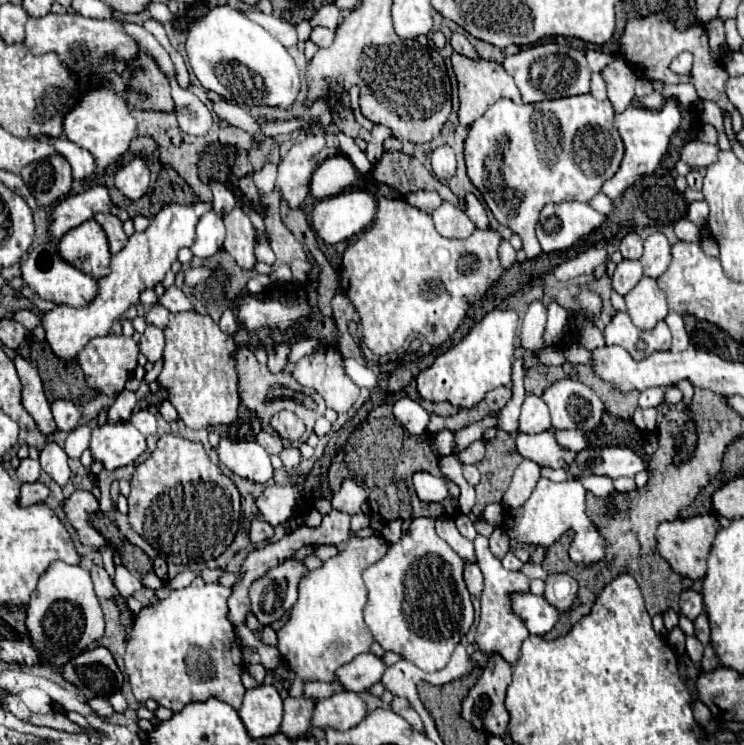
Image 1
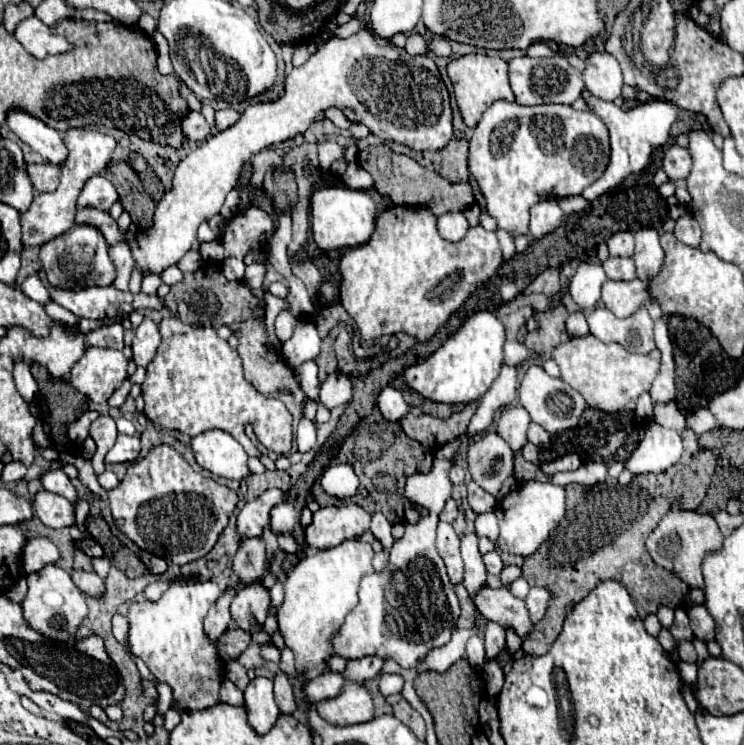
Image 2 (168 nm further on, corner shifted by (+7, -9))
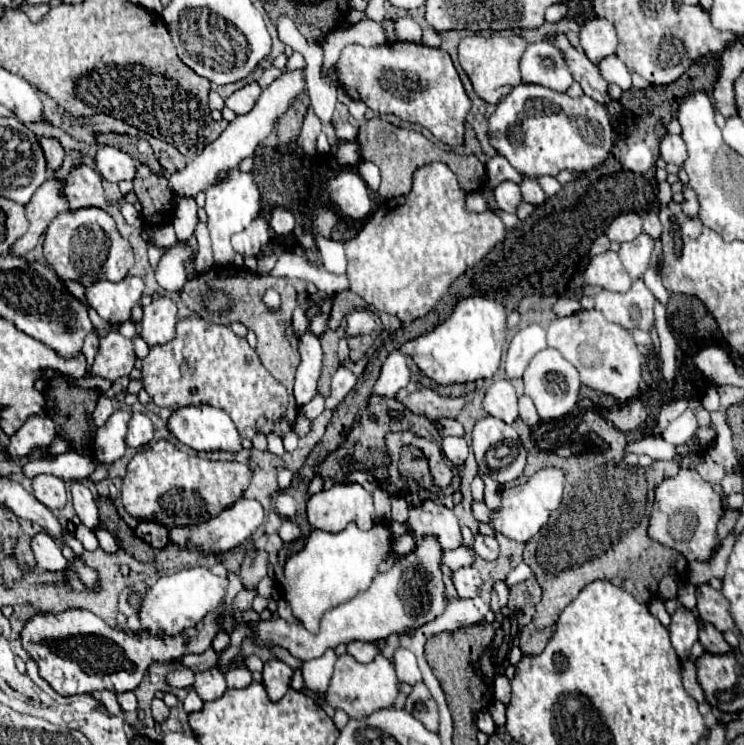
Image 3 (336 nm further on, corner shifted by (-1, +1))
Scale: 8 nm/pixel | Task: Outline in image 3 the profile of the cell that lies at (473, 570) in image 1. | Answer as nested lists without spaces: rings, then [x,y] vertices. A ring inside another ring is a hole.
[[[423,499],[419,505],[409,505],[409,525],[415,541],[433,535],[443,549],[455,549],[461,545],[461,527],[451,509],[443,503]]]

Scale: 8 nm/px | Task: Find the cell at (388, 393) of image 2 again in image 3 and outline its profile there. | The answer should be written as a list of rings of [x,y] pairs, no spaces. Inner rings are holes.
[[[395,349],[387,355],[387,359],[381,367],[381,375],[373,385],[373,393],[385,395],[385,397],[395,397],[395,393],[399,389],[407,387],[407,383],[409,383],[407,359],[399,349]]]

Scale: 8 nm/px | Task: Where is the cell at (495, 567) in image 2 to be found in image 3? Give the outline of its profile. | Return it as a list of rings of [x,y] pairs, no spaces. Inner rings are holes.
[[[475,533],[473,537],[473,551],[487,559],[487,561],[495,561],[497,555],[499,555],[499,545],[497,545],[497,539],[495,537],[487,537],[487,535],[479,535]]]

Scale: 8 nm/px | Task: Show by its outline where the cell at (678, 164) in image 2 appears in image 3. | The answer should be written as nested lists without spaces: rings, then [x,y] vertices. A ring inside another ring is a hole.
[[[669,133],[665,137],[661,137],[659,157],[665,163],[673,163],[673,165],[681,167],[683,161],[687,159],[687,147],[683,145],[683,139],[679,135],[669,135]]]

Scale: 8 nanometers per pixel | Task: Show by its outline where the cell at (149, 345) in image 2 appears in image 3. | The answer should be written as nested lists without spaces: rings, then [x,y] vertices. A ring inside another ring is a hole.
[[[159,297],[143,309],[143,331],[141,337],[149,347],[167,343],[175,337],[177,323],[177,305],[169,297]]]

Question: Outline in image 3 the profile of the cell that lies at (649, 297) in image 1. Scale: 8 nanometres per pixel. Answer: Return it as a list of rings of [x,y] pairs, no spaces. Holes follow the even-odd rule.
[[[605,251],[595,255],[583,273],[583,285],[597,285],[607,291],[625,293],[631,287],[631,277],[623,271],[619,255],[615,251]]]

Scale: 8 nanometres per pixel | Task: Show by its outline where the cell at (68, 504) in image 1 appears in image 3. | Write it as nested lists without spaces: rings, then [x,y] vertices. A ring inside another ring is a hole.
[[[35,475],[31,479],[33,495],[49,509],[59,509],[67,503],[67,489],[63,479],[55,475]]]

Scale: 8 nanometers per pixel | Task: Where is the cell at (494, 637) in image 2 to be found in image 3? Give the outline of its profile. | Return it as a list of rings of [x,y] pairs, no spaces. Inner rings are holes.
[[[495,581],[491,591],[491,609],[495,613],[507,605],[507,595],[509,595],[509,587],[505,585],[505,581]]]

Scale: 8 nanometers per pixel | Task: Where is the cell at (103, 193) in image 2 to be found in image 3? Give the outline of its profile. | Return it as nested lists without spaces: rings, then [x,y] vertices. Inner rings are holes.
[[[105,145],[103,149],[99,149],[95,155],[95,161],[97,161],[97,171],[107,181],[113,181],[113,183],[119,183],[123,179],[131,181],[135,177],[137,167],[141,165],[139,159],[135,159],[129,153],[121,151],[117,147],[111,147],[111,145]]]

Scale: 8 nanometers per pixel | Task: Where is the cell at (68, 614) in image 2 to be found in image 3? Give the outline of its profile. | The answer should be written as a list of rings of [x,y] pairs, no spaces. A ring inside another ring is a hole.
[[[37,533],[31,537],[31,549],[35,555],[35,561],[45,571],[65,571],[67,559],[61,555],[61,547],[47,535]]]

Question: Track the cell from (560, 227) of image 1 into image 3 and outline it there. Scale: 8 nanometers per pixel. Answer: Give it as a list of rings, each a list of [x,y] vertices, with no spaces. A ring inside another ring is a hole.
[[[523,177],[523,181],[519,183],[519,187],[521,187],[523,201],[527,201],[527,203],[539,205],[539,203],[543,203],[547,199],[545,193],[543,193],[543,189],[537,185],[537,181],[533,177]]]

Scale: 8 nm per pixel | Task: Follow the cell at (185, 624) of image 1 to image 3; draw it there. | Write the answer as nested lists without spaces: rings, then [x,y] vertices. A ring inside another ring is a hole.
[[[205,567],[183,569],[179,573],[161,577],[153,587],[147,589],[143,609],[139,611],[141,627],[151,629],[151,633],[157,633],[161,629],[165,633],[177,635],[183,629],[199,623],[207,613],[215,611],[215,607],[223,601],[225,593],[227,593],[227,579],[213,575]]]

